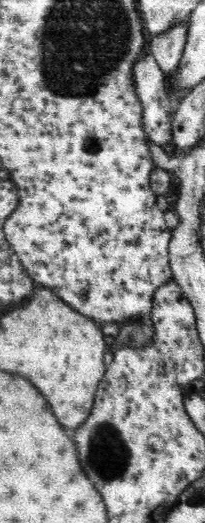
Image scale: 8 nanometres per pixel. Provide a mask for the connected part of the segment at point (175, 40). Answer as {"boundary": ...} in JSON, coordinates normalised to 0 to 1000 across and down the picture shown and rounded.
{"boundary":[[[907,44],[859,46],[810,57],[810,63],[732,75],[727,101],[751,107],[810,145],[834,145],[863,132],[873,109],[907,86],[912,55]]]}

